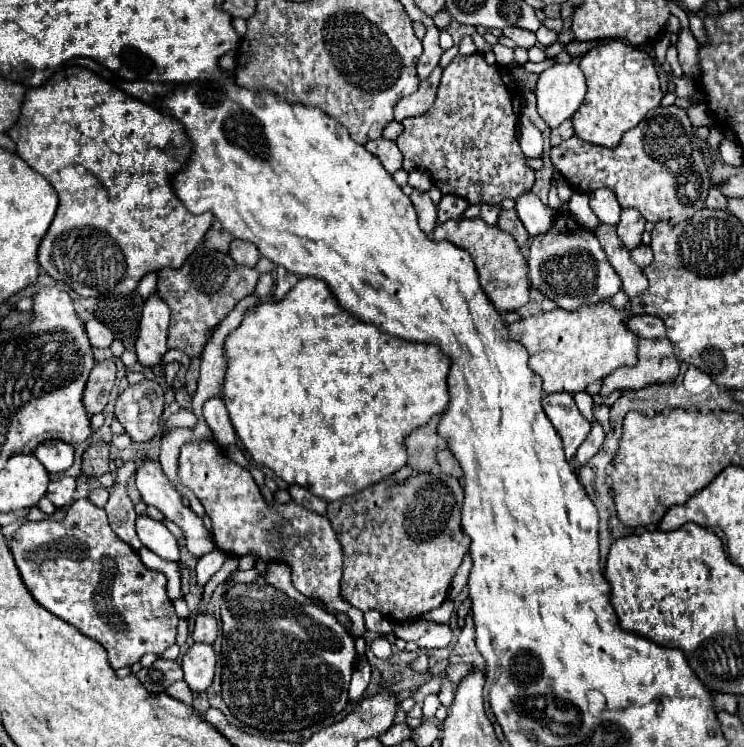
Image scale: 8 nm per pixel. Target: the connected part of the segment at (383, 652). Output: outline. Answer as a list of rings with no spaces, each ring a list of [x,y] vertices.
[[[378,637],[375,639],[370,647],[374,655],[382,660],[388,659],[392,655],[392,647],[389,645],[389,641],[385,637]]]

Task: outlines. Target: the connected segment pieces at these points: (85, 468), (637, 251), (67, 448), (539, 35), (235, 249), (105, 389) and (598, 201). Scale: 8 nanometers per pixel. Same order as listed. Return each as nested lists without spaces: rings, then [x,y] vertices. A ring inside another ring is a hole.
[[[94,442],[86,448],[82,456],[82,472],[86,476],[102,476],[108,472],[110,464],[110,446],[106,442]]]
[[[640,244],[638,248],[634,248],[634,250],[630,252],[630,256],[632,256],[632,260],[634,260],[640,268],[648,268],[648,266],[652,264],[652,250],[650,250],[648,246],[644,246],[644,244]]]
[[[48,440],[34,450],[38,462],[46,468],[48,474],[62,474],[72,466],[74,448],[70,444],[62,444],[58,440]]]
[[[543,25],[535,32],[535,34],[537,41],[546,47],[557,41],[557,33]]]
[[[232,240],[228,254],[230,254],[232,260],[236,260],[236,264],[242,264],[246,268],[252,268],[260,260],[260,254],[258,254],[256,246],[248,244],[248,242],[242,242],[242,240]]]
[[[112,360],[100,362],[92,368],[84,388],[84,402],[82,402],[86,412],[90,412],[90,416],[104,410],[110,390],[114,386],[114,380],[116,380],[116,366]]]
[[[600,188],[600,190],[590,192],[590,208],[602,224],[610,224],[610,226],[618,224],[622,208],[620,208],[616,196],[608,188]]]

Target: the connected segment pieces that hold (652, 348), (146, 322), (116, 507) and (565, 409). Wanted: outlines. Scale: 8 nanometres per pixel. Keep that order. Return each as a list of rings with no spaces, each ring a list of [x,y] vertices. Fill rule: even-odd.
[[[638,338],[638,364],[618,368],[604,380],[600,394],[614,390],[640,390],[650,384],[672,382],[680,374],[680,364],[668,338]]]
[[[152,294],[142,308],[142,322],[136,340],[136,354],[142,366],[154,366],[162,362],[166,354],[166,336],[168,336],[170,308],[168,304]]]
[[[126,462],[116,472],[116,480],[114,486],[110,490],[110,498],[104,507],[108,514],[108,522],[110,528],[114,530],[114,534],[124,540],[126,544],[130,544],[134,550],[140,550],[142,544],[136,536],[134,530],[134,520],[136,520],[136,512],[134,512],[134,504],[126,492],[126,482],[137,470],[137,465],[134,462]]]
[[[566,392],[548,394],[542,400],[542,408],[550,418],[552,426],[556,428],[558,436],[562,438],[566,460],[572,460],[578,446],[586,440],[590,432],[590,422],[580,414],[574,398]]]

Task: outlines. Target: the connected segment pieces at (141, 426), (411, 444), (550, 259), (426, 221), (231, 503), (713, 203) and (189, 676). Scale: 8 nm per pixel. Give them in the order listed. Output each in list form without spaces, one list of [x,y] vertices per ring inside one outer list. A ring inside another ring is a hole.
[[[150,378],[130,384],[114,404],[116,420],[134,442],[148,442],[160,432],[162,410],[164,392],[160,384]]]
[[[436,414],[426,426],[414,430],[406,438],[406,452],[408,452],[408,466],[414,472],[430,472],[436,466],[436,450],[446,448],[446,442],[436,434],[440,414]]]
[[[558,214],[550,232],[532,240],[528,266],[532,284],[564,310],[578,310],[610,300],[622,288],[620,276],[610,266],[596,236],[592,232],[580,232],[580,226],[568,214]]]
[[[414,190],[410,194],[410,200],[418,212],[418,224],[420,228],[430,236],[430,232],[436,228],[436,206],[432,204],[428,192],[422,192],[422,190]]]
[[[192,442],[180,448],[178,478],[206,508],[206,514],[212,520],[212,538],[222,552],[234,556],[254,552],[256,558],[286,562],[292,568],[292,584],[300,594],[318,598],[326,602],[330,610],[348,614],[352,620],[352,634],[364,634],[366,626],[362,612],[342,600],[342,552],[326,516],[308,512],[294,502],[288,502],[286,506],[268,506],[252,476],[242,466],[230,462],[228,456],[210,442]]]
[[[710,188],[710,194],[706,198],[706,208],[712,208],[712,210],[724,210],[728,206],[726,198],[722,196],[722,192],[718,188]]]
[[[194,644],[182,658],[184,680],[194,692],[204,692],[214,678],[214,648],[210,644]]]

